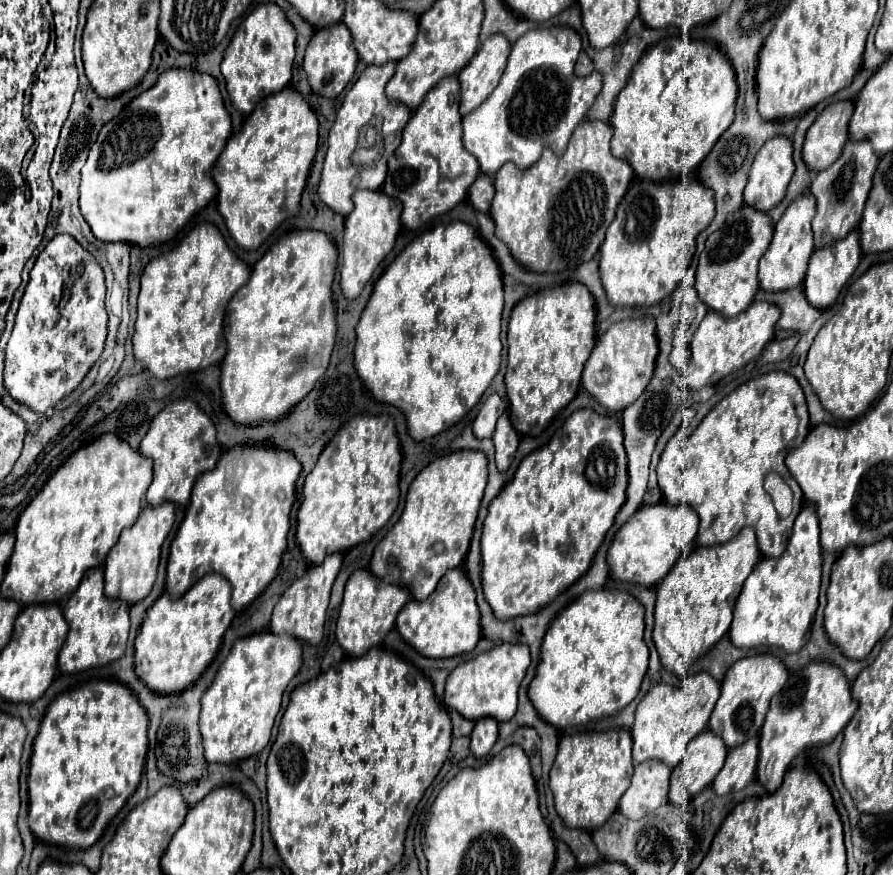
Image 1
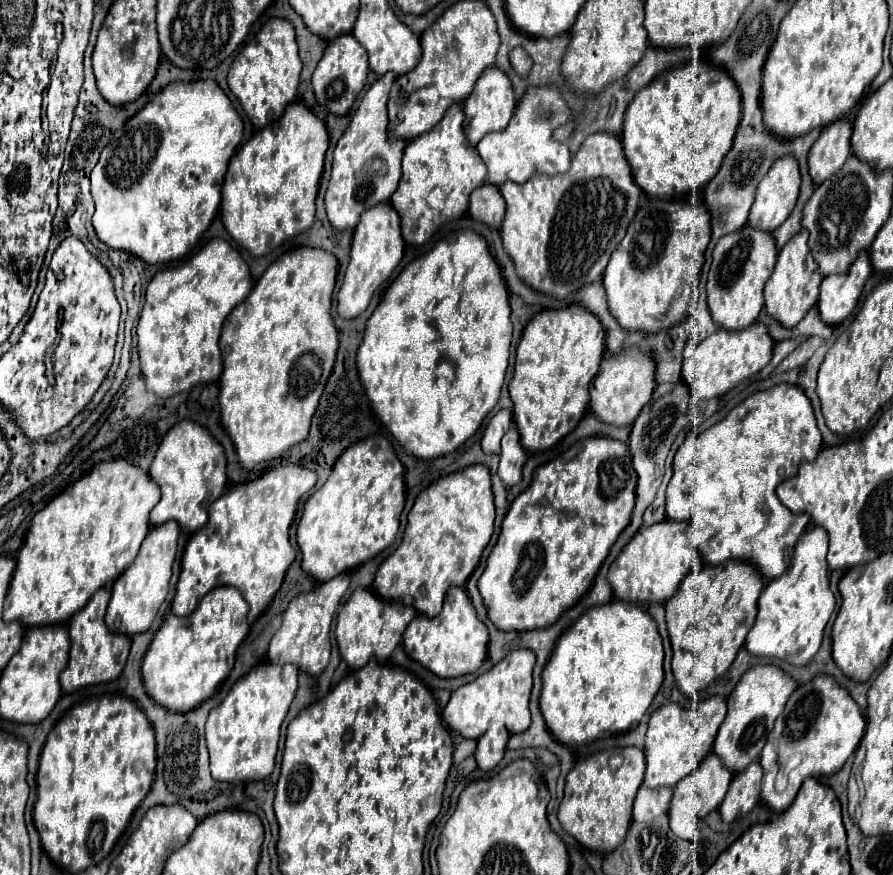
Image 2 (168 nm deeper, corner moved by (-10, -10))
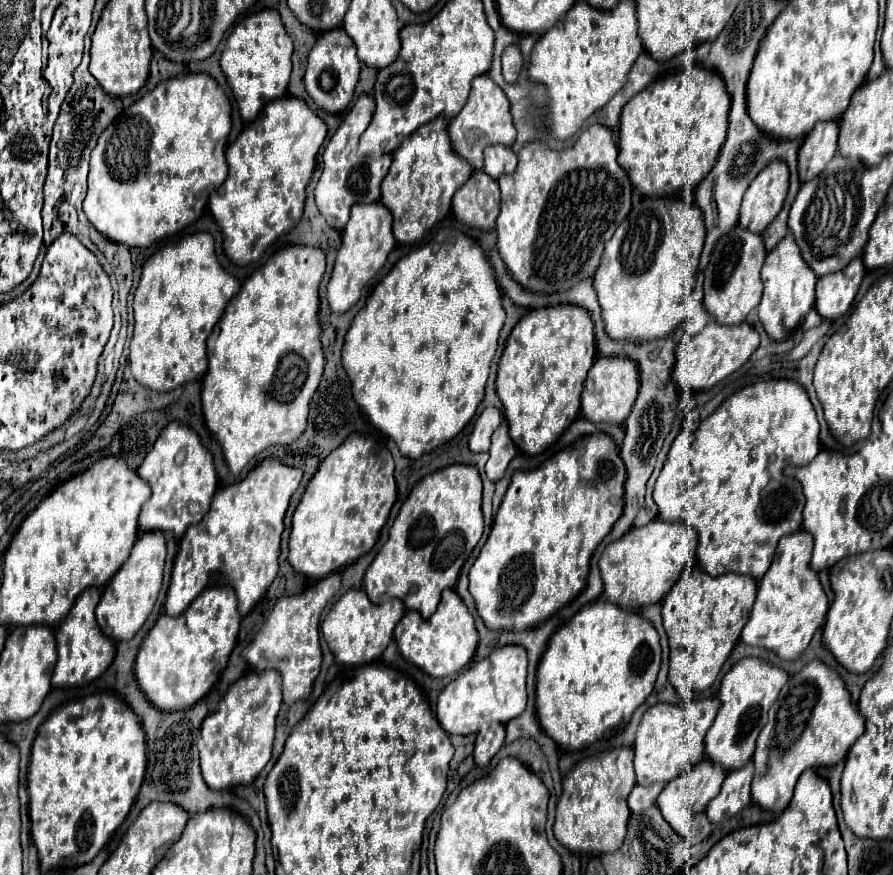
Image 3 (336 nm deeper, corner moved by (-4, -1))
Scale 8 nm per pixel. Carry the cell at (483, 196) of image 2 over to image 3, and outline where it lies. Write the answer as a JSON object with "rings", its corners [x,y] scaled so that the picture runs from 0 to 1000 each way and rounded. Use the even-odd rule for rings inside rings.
{"rings":[[[530,197],[512,217],[505,235],[510,249],[527,261],[550,263],[559,247],[559,210],[543,197]]]}

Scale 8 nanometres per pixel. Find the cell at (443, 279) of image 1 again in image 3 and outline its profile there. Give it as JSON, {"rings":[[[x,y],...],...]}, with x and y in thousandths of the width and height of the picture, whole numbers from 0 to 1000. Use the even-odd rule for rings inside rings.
{"rings":[[[492,263],[476,281],[462,286],[460,290],[451,293],[442,304],[440,309],[420,327],[418,336],[411,341],[413,345],[409,347],[409,352],[398,361],[389,384],[386,384],[386,393],[384,393],[384,400],[382,400],[382,407],[384,407],[384,416],[386,416],[386,425],[393,434],[393,443],[395,443],[395,455],[400,459],[400,464],[404,464],[406,473],[415,480],[415,485],[433,496],[436,501],[440,501],[440,505],[445,507],[447,517],[454,521],[454,523],[460,523],[460,526],[467,526],[469,521],[478,519],[478,517],[485,517],[489,510],[503,505],[507,498],[512,498],[523,485],[525,480],[532,475],[534,471],[534,464],[539,462],[541,457],[541,446],[543,446],[543,437],[548,432],[548,421],[550,421],[550,411],[554,407],[554,400],[557,400],[557,386],[559,386],[559,379],[561,379],[561,373],[566,368],[566,354],[561,350],[561,331],[554,322],[554,313],[552,313],[552,306],[548,304],[539,281],[512,265],[512,263]]]}

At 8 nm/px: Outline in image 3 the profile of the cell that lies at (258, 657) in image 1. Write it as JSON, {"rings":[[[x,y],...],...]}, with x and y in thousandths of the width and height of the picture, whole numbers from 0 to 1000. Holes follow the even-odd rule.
{"rings":[[[299,766],[297,770],[277,768],[261,779],[254,793],[243,805],[225,830],[223,862],[227,891],[236,903],[259,903],[263,898],[281,896],[303,866],[308,821],[315,809],[312,770]]]}

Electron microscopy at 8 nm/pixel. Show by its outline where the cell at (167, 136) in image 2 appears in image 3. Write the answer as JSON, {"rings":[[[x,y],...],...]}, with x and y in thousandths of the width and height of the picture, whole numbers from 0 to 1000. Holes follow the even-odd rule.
{"rings":[[[203,85],[183,91],[133,130],[113,153],[102,176],[100,215],[93,229],[93,242],[100,254],[122,274],[165,283],[176,274],[191,270],[221,249],[225,249],[234,222],[254,203],[252,169],[259,151],[259,119],[234,85]]]}

